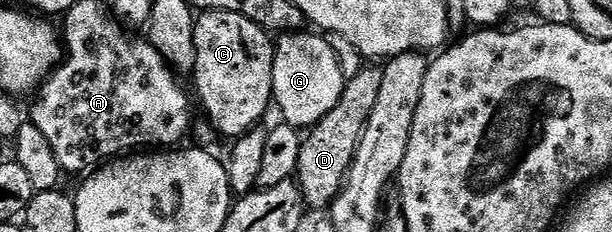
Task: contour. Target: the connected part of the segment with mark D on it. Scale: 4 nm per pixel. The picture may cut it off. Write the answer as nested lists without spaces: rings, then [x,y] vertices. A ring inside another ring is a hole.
[[[382,67],[362,68],[357,75],[348,79],[341,94],[341,102],[337,102],[337,106],[333,106],[333,110],[329,110],[329,114],[325,114],[325,118],[321,118],[321,122],[317,122],[303,136],[297,180],[307,199],[308,209],[330,209],[333,201],[339,197],[339,191],[347,181],[351,163],[357,154],[363,131],[369,122],[369,114],[373,114],[373,106],[377,106],[377,97],[381,95],[382,78]]]

